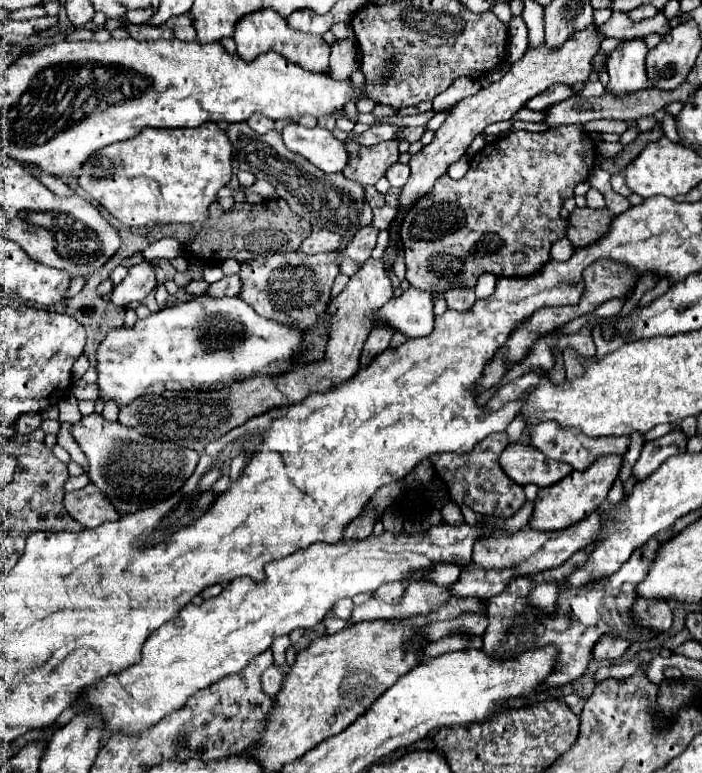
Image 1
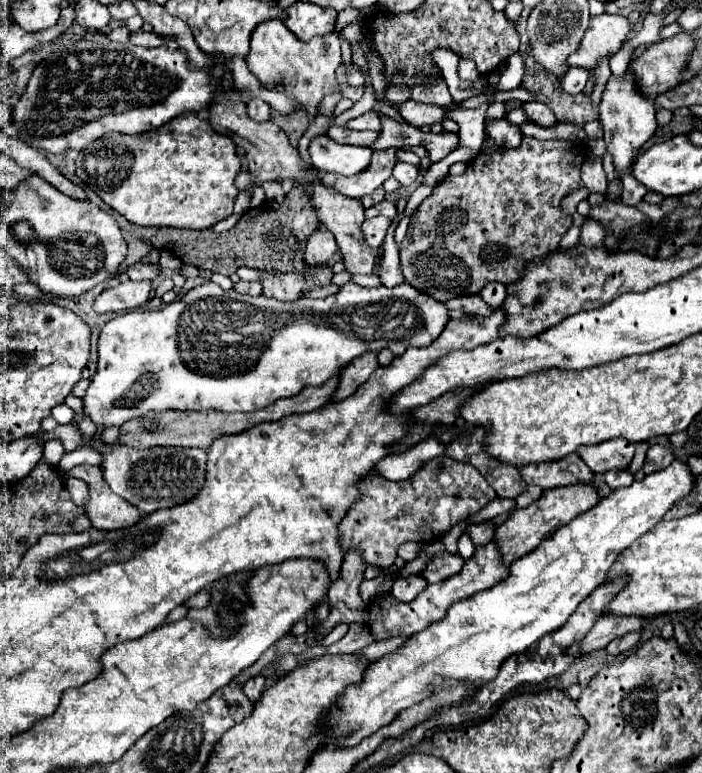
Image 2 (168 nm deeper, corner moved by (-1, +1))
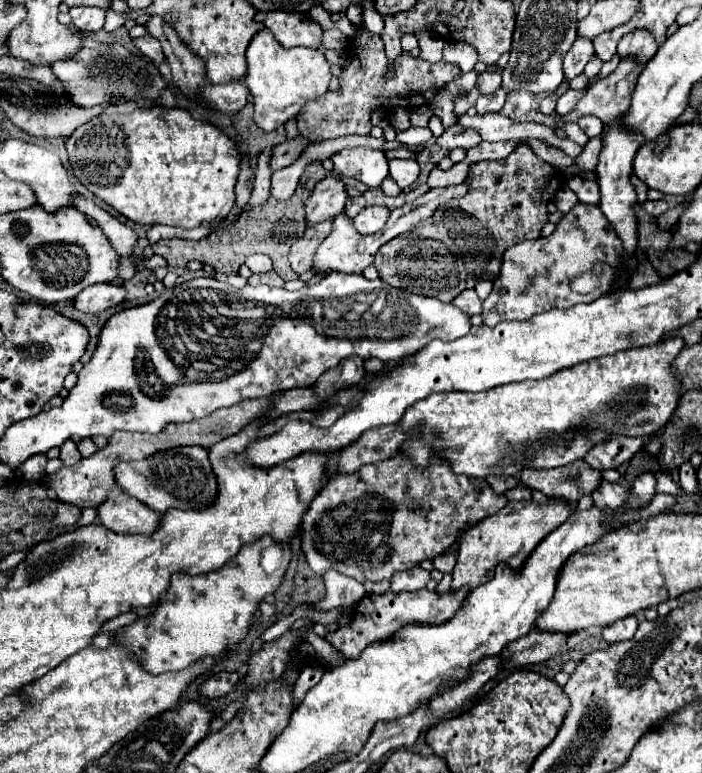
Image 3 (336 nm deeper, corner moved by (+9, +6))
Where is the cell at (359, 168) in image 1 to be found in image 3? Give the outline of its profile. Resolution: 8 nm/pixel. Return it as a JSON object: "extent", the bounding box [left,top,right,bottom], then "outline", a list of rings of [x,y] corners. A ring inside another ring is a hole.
{"extent":[305,175,347,225],"outline":[[[337,175],[323,177],[315,185],[309,201],[305,203],[305,213],[307,213],[309,225],[331,219],[337,213],[341,213],[345,207],[345,195],[347,195],[345,183],[341,177],[337,177]]]}

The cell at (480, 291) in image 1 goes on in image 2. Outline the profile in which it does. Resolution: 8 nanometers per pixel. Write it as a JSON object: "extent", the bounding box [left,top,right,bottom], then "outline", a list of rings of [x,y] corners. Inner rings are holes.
{"extent":[481,282,507,308],"outline":[[[491,282],[481,290],[481,298],[493,308],[499,308],[503,304],[505,296],[507,296],[507,292],[505,292],[505,286],[501,282]]]}

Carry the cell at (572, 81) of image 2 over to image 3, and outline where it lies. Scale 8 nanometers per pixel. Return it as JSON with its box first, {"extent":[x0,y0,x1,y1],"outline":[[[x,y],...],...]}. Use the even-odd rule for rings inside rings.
{"extent":[563,37,593,79],"outline":[[[577,37],[577,41],[573,43],[573,47],[567,51],[565,59],[563,59],[563,73],[565,79],[573,79],[577,75],[583,73],[585,63],[593,57],[593,43],[589,39]]]}

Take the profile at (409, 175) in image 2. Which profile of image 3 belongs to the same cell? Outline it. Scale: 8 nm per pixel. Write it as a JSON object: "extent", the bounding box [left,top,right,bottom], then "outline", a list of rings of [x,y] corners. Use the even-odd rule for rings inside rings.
{"extent":[389,159,419,189],"outline":[[[391,159],[389,161],[389,175],[397,181],[401,189],[407,189],[413,185],[413,181],[419,177],[419,165],[415,159]]]}

